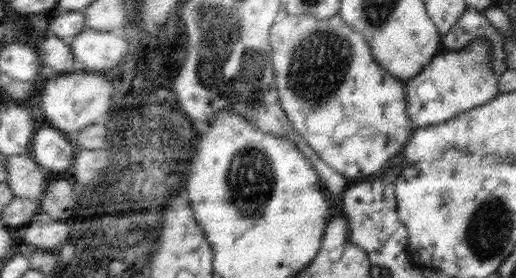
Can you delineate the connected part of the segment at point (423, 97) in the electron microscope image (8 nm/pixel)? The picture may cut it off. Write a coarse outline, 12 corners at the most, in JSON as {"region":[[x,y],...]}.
{"region":[[492,46],[436,55],[406,81],[413,127],[499,95]]}

